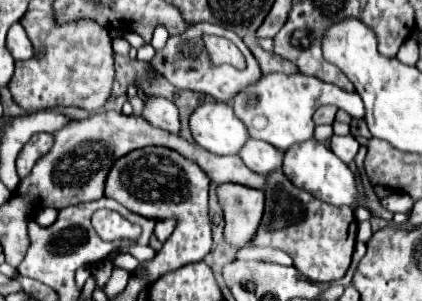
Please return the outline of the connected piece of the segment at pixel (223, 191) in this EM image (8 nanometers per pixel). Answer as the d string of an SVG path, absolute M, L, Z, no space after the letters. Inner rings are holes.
M219 184L217 198L225 214L225 238L233 246L247 246L263 214L263 190L243 184Z

